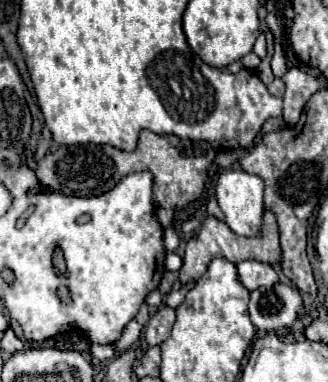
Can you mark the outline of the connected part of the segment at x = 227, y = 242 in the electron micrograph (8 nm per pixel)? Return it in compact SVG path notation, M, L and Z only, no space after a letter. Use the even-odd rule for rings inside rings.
M264 212L262 218L262 236L254 236L254 238L246 238L246 236L236 236L226 222L208 216L200 228L200 232L196 234L198 242L188 242L186 244L186 252L184 252L184 264L180 268L180 282L188 284L190 280L198 280L210 260L214 256L222 256L234 264L242 262L242 260L260 260L260 262L268 262L268 264L278 264L280 262L280 244L278 244L278 224L276 224L276 216L272 212Z

